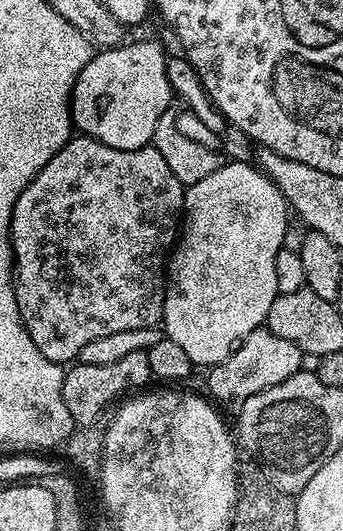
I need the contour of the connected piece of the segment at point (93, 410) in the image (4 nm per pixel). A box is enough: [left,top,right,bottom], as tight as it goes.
[63,351,152,426]

